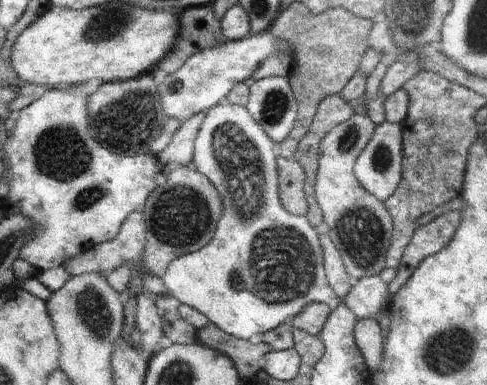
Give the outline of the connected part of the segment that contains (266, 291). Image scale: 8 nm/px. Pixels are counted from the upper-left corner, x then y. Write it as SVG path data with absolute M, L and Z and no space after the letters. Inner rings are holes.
M223 101L208 109L196 135L192 162L196 171L212 180L212 184L220 192L224 202L224 214L218 220L212 242L198 252L179 256L174 262L170 262L164 271L164 278L161 278L168 292L178 302L198 310L226 334L246 340L287 323L292 316L298 315L304 306L312 302L328 304L331 310L338 308L340 304L340 299L334 294L326 278L320 232L314 229L314 225L310 224L305 216L290 214L282 206L274 147L275 143L270 140L270 136L262 132L262 126L254 122L246 107ZM236 192L254 194L256 204L252 206L252 200L248 204L238 202L234 198Z

